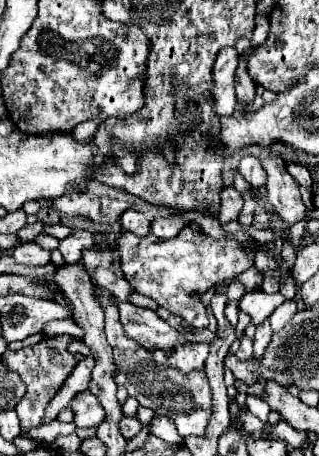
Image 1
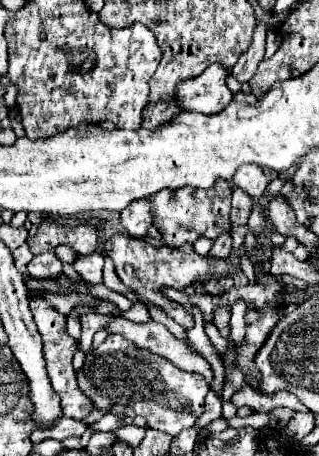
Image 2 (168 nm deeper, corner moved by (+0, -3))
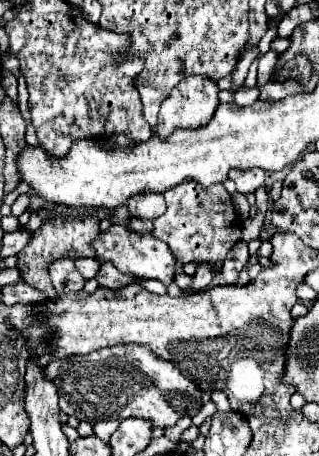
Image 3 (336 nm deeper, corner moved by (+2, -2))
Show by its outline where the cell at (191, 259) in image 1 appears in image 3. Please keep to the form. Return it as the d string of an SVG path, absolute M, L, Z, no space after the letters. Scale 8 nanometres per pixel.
M112 225L108 231L102 231L94 241L92 241L92 249L96 251L94 259L98 261L110 261L120 273L128 273L140 279L156 279L164 285L174 283L174 265L176 259L170 253L168 245L158 241L156 237L152 237L150 233L146 235L138 235L134 231L130 231L128 227L122 225Z

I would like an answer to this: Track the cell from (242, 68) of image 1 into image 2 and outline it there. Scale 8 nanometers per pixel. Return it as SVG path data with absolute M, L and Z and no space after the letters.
M258 22L256 30L254 30L254 40L250 44L250 48L238 58L236 66L232 66L232 76L238 82L250 82L250 78L254 76L258 64L264 58L264 40L266 40L266 24Z

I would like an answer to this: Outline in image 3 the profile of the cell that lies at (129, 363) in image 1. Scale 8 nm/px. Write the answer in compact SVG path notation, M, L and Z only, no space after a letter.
M118 345L70 357L54 385L58 385L60 411L88 423L142 417L152 419L154 427L170 427L184 415L194 417L202 407L202 393L194 381L186 379L172 363L150 353L146 345Z

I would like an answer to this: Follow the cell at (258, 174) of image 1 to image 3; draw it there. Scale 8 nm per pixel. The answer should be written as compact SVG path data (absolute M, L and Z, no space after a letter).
M232 169L230 179L236 183L236 189L240 193L254 193L258 185L264 183L264 171L262 169Z

